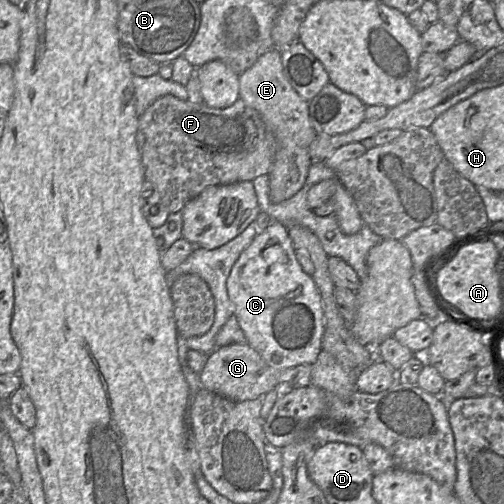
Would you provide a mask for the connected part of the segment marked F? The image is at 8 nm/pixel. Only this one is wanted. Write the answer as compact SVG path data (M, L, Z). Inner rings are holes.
M167 94L156 99L139 117L138 131L145 136L142 163L145 179L157 188L162 204L170 213L180 212L185 204L204 189L252 181L268 174L276 152L276 140L261 115L240 97L227 108L212 108L205 103L194 104Z

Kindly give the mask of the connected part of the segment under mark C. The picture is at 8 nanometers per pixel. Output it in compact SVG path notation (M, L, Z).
M275 220L246 247L234 263L227 278L228 297L234 304L234 315L244 332L246 342L272 368L282 370L313 364L322 350L324 315L321 296L312 276L306 274L296 259L288 229Z

